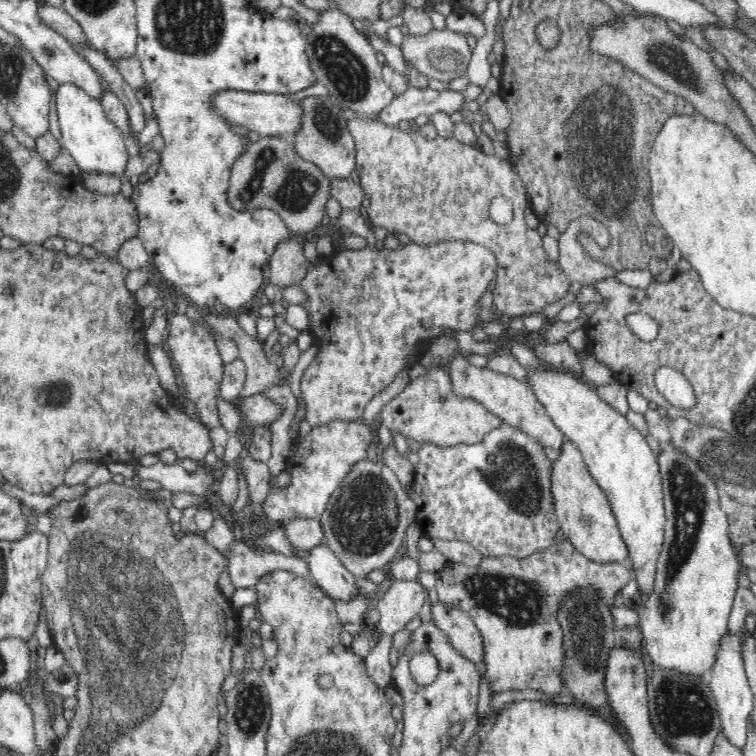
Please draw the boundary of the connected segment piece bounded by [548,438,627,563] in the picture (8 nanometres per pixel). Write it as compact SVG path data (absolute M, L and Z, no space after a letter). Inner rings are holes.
M565 441L558 448L560 454L556 461L551 462L551 474L549 480L549 492L552 502L554 502L554 511L559 523L560 536L567 539L582 555L593 559L596 562L625 562L627 549L624 545L622 535L619 534L618 523L615 521L610 502L606 499L606 494L598 487L594 478L587 470L582 453L574 442Z

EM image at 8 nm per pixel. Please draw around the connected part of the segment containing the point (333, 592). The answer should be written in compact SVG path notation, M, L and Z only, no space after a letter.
M326 544L314 548L304 559L308 563L312 582L333 600L350 602L358 596L358 578L341 563Z

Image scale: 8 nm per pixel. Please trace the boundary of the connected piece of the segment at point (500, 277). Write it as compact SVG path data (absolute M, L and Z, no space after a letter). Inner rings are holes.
M349 115L347 128L356 144L356 170L359 172L359 184L363 189L365 196L370 199L370 206L366 209L366 212L372 221L373 228L382 227L385 228L388 233L392 232L395 235L403 232L408 236L410 241L419 243L437 243L438 241L460 240L475 242L489 248L496 256L496 284L494 290L492 290L493 302L495 303L497 312L499 312L505 320L516 316L524 317L525 315L534 314L534 312L540 313L546 304L554 304L554 302L562 300L562 298L568 294L571 279L561 270L559 264L546 254L541 236L537 229L533 230L528 227L526 221L524 221L524 210L529 206L527 191L523 181L517 174L517 170L509 160L501 160L495 155L484 153L484 151L477 146L477 143L474 144L474 142L470 146L466 146L458 142L454 137L446 139L437 137L434 138L434 140L427 140L418 132L402 132L397 126L387 125L376 117L352 117ZM496 196L504 196L504 198L514 196L514 198L512 198L512 200L514 200L514 220L512 220L511 223L501 225L490 218L490 213L488 212L488 208L490 208L490 200L496 198Z

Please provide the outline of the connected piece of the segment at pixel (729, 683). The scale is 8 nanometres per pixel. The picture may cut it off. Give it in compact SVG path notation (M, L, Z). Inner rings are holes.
M728 631L719 639L719 649L715 654L715 661L710 670L709 685L714 693L718 711L720 711L719 720L722 733L726 735L726 739L743 750L747 737L747 720L750 718L752 707L755 704L742 661L742 644L744 642L740 640L742 637L734 636L732 632Z

